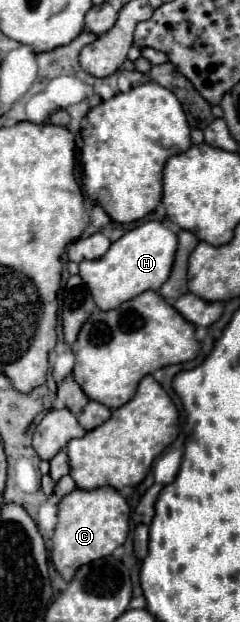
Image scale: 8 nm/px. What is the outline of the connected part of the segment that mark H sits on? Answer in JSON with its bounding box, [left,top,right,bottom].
[80,220,178,310]

